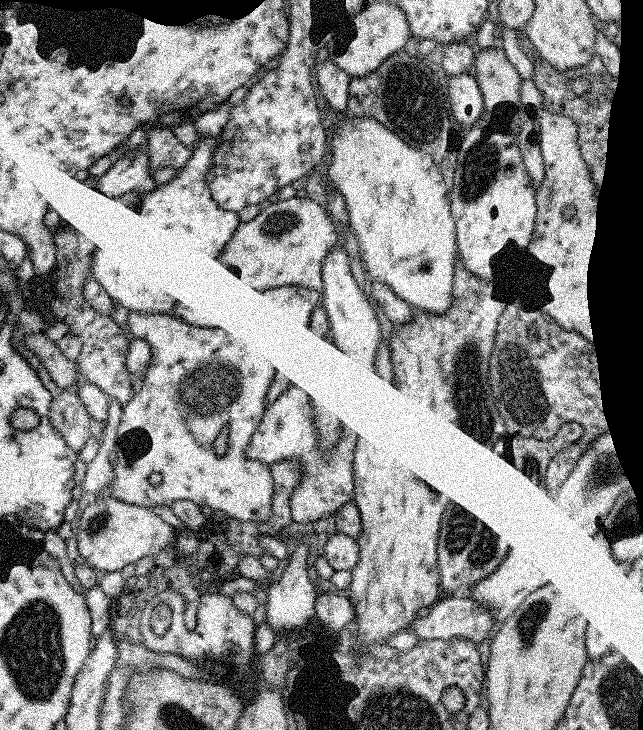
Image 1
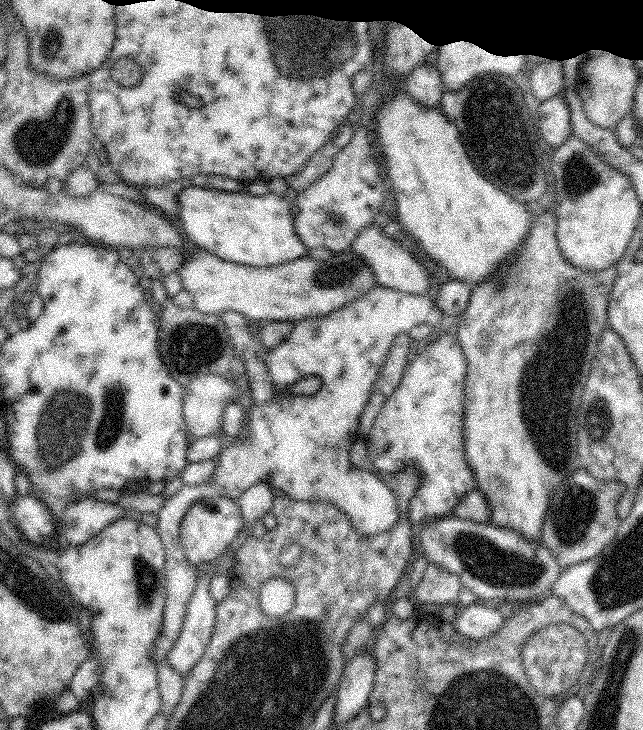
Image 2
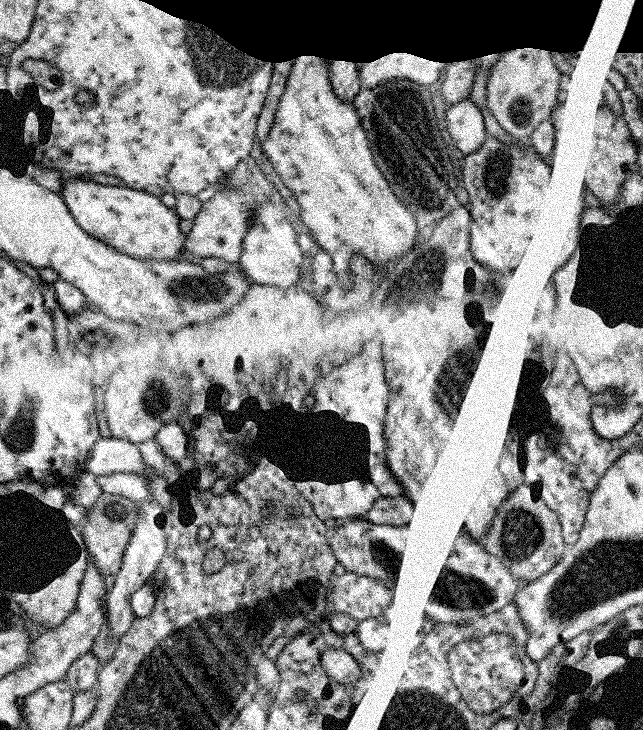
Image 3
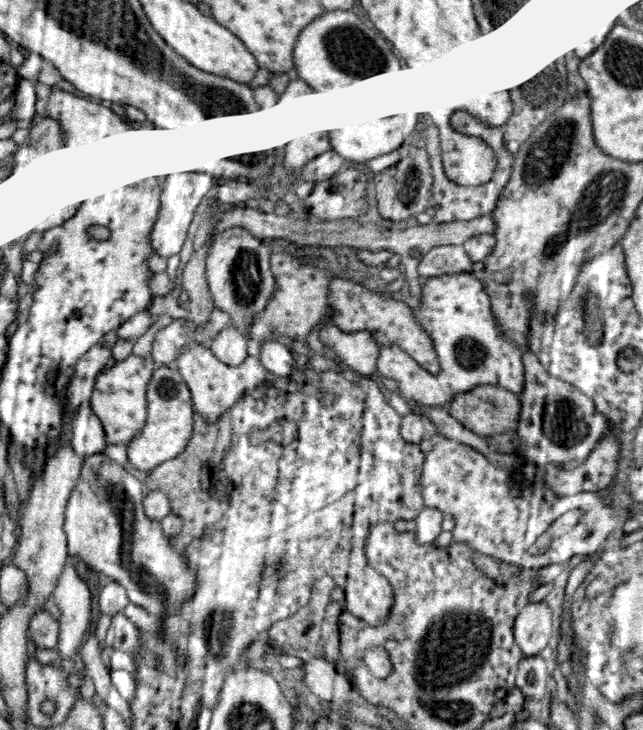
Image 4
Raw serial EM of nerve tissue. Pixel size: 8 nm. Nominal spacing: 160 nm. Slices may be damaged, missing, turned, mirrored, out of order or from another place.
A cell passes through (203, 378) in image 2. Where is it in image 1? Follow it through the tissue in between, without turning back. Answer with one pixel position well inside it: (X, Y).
(68, 416)

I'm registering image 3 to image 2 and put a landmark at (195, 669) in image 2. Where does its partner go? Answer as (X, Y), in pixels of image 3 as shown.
(110, 673)

